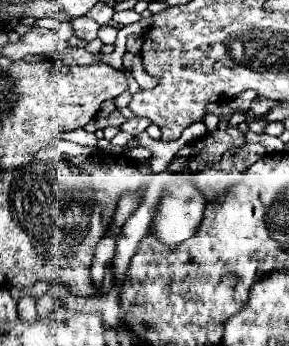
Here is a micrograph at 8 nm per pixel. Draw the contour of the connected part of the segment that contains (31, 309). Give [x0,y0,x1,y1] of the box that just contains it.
[19,296,37,320]

